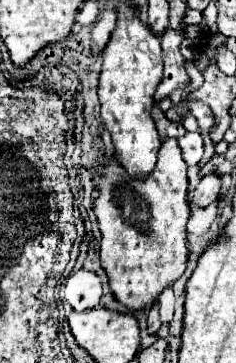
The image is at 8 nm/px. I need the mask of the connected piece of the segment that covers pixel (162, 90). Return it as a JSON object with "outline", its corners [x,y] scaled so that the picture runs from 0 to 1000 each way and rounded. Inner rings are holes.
{"outline":[[[703,80],[678,107],[686,107],[686,168],[695,168],[695,212],[661,245],[661,278],[712,267],[754,234],[797,229],[797,207],[780,190],[780,157],[763,146],[763,118],[780,113],[780,85],[746,80]]]}

